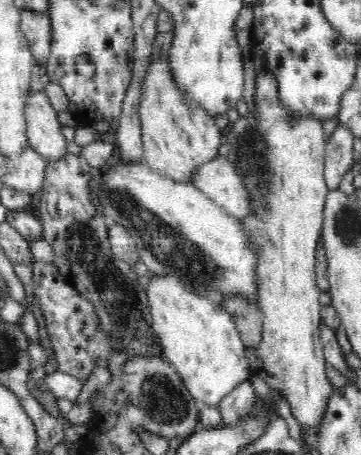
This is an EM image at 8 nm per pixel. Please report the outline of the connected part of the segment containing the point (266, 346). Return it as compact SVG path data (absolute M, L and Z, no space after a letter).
M265 70L260 72L256 78L256 98L254 98L254 112L246 116L246 118L238 120L225 130L224 138L222 142L226 143L229 151L227 153L227 160L231 162L231 165L244 179L244 186L248 189L248 194L250 198L248 214L241 218L241 225L247 234L247 238L250 239L251 248L255 250L257 254L257 263L255 268L256 273L256 294L257 294L257 305L264 315L265 321L263 322L263 334L261 337L260 344L257 347L248 347L245 350L245 358L247 358L249 368L256 372L256 375L260 376L268 386L279 390L280 394L288 400L290 404L290 409L294 417L297 419L301 425L302 430L308 429L310 433L314 433L317 438L319 426L321 420L323 419L323 414L325 413L327 402L331 397L332 392L334 392L334 386L328 381L326 377L326 372L324 371L324 366L326 366L325 356L323 353L323 346L320 339L321 334L321 310L322 305L318 301L318 296L320 296L320 291L316 280L316 246L319 246L319 239L321 236L321 228L323 226L323 210L327 200L327 194L330 192L327 186L326 180L324 178L325 171L325 160L327 156L327 142L326 138L328 136L324 135L324 128L322 121L317 118L301 118L300 115L295 114L285 108L282 103L280 103L280 83L277 82L277 76L273 74L272 70Z

